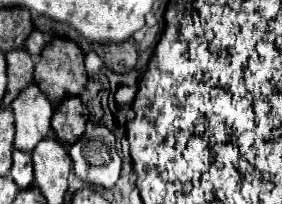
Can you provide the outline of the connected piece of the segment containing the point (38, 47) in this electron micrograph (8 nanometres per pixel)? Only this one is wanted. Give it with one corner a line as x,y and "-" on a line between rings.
34,31
34,33
28,35
28,39
26,39
26,51
28,51
32,57
37,58
40,56
40,51
42,51
44,45
46,45
46,41
44,41
44,37
42,37
40,31

